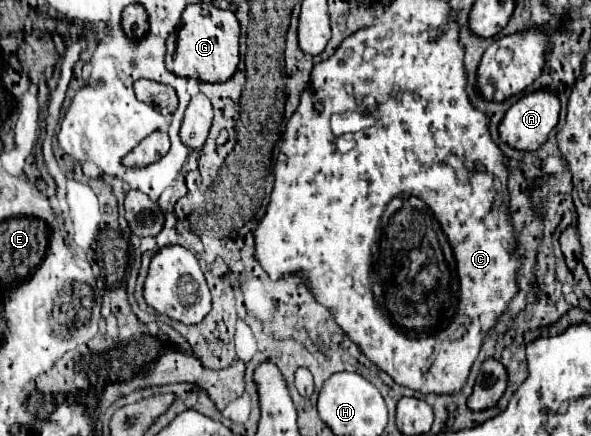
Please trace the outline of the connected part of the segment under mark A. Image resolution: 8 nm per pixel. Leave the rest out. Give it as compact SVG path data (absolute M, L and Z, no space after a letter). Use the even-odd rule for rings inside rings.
M541 88L529 92L509 108L503 122L499 124L499 136L503 142L507 142L517 150L537 150L547 140L549 132L557 126L559 110L561 110L561 102L559 102L559 92L555 88Z

